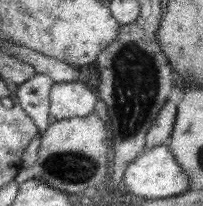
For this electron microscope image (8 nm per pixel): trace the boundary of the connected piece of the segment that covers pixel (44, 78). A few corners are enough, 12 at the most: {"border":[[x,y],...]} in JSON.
{"border":[[37,74],[17,86],[17,100],[44,133],[54,82]]}

